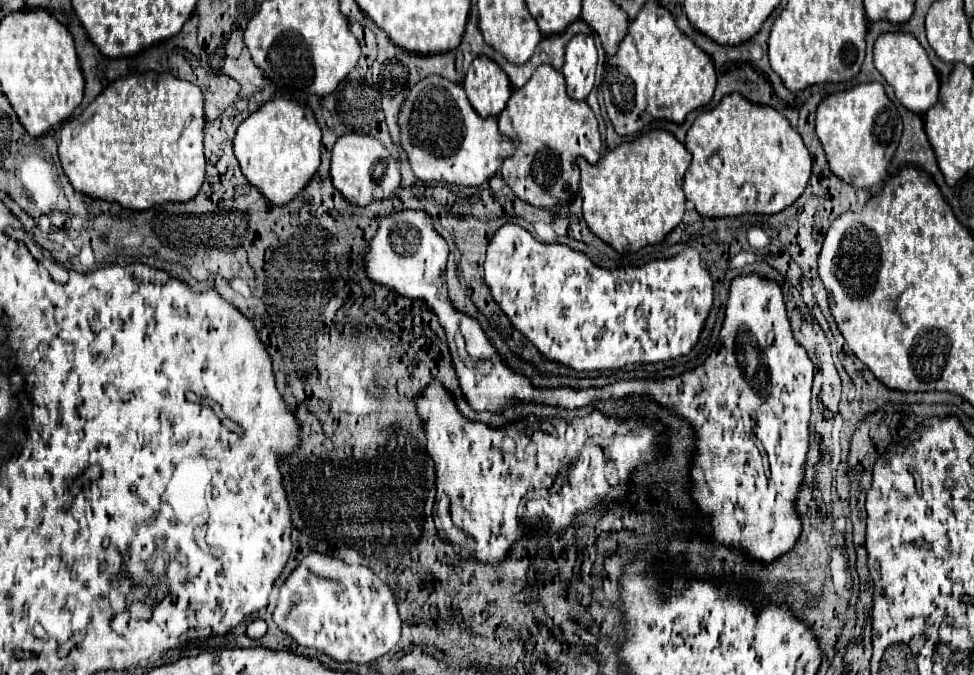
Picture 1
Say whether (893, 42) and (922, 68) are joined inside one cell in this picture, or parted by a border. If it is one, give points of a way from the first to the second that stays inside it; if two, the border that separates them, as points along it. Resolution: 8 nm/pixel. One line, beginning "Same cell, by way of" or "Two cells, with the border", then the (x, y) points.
Same cell, by way of (922, 56)

